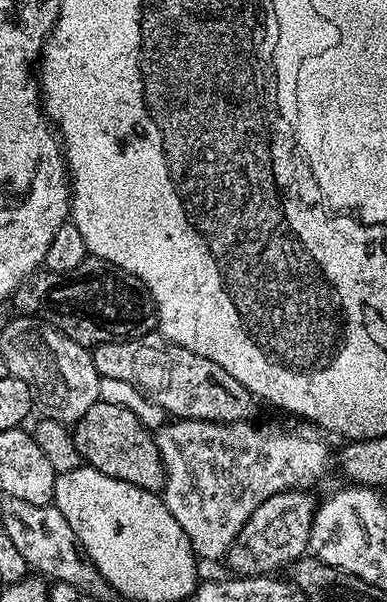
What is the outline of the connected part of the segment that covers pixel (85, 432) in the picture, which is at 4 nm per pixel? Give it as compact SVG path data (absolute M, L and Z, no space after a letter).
M99 399L74 421L72 431L76 450L80 450L83 461L89 467L100 470L100 474L108 474L108 478L128 482L145 492L158 494L165 489L166 471L154 441L155 433L144 427L132 410L124 410L124 406Z

